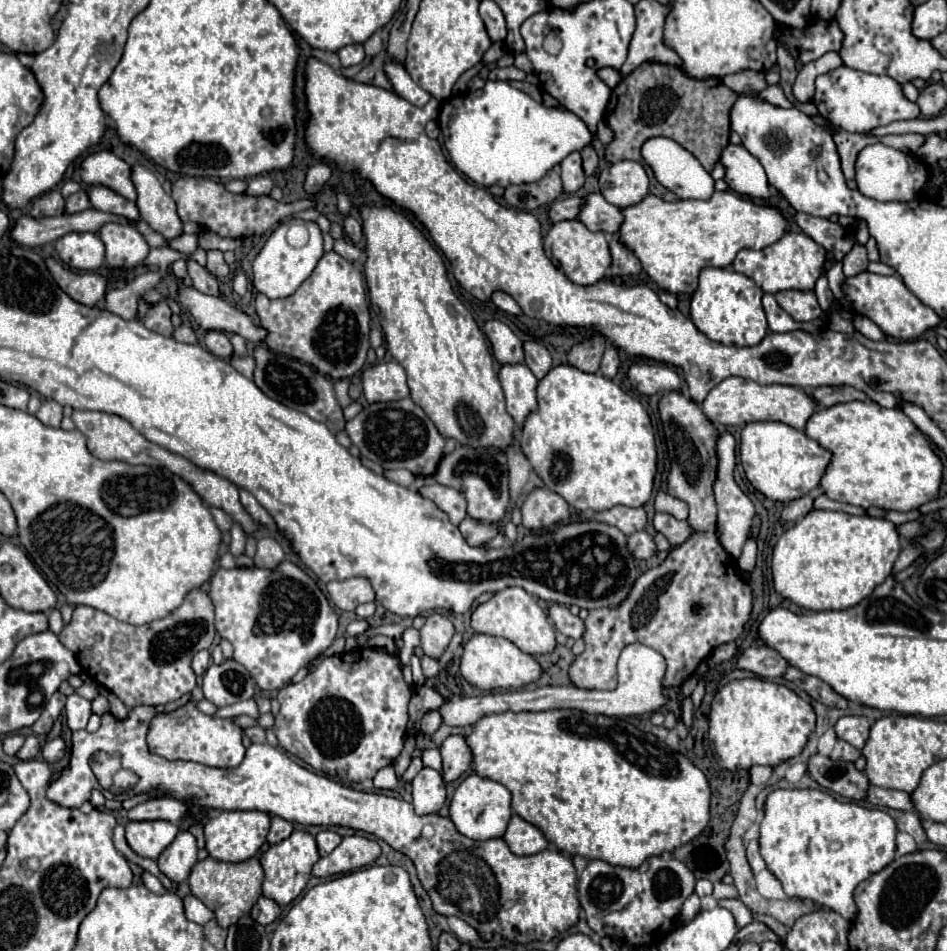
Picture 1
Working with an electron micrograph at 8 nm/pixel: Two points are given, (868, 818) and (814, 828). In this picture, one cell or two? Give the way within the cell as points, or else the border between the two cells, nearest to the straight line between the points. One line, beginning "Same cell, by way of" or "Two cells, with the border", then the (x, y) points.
Same cell, by way of (837, 827), (823, 809), (806, 821)

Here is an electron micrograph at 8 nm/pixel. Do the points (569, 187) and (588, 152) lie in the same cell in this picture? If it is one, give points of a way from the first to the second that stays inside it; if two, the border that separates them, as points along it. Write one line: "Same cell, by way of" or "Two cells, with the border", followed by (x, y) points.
Two cells, with the border (580, 152), (584, 173), (586, 177)

